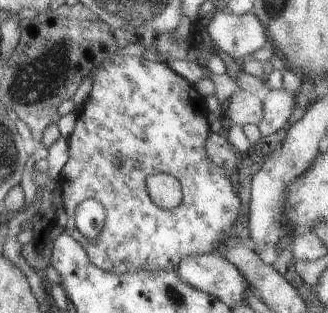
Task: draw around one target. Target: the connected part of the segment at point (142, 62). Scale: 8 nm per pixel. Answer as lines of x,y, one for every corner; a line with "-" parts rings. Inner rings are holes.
112,54
109,59
99,65
95,70
92,70
93,83
92,89
83,102
81,112
77,115
76,124
72,134
67,138
69,144
69,159
64,168
62,168
62,176
59,181
59,190
62,193
62,200
64,201
64,208
67,214
67,225
65,232
72,238
75,238
86,251
90,262
105,271
110,271
112,274
128,274
128,272
136,272
136,270
177,270
180,260
186,256
196,256
196,254
208,254
214,252
220,247
222,242
225,242
229,235
233,235
233,226
236,223
240,212
240,198
234,192
232,183
230,182
229,171
216,164
210,162
210,158
206,156
205,140
210,134
210,126
208,124
208,113
205,98
198,93
194,84
190,83
186,78
178,75
173,71
166,62
153,62
144,57
-
119,159
121,164
116,166
115,160
-
158,173
164,173
173,176
180,182
183,197
182,202
178,206
166,210
156,206
150,194
148,194
148,187
146,180
148,176
-
86,199
94,199
100,201
100,204
106,209
106,220
104,220
104,228
98,234
96,240
90,240
82,234
75,225
75,207
80,201

